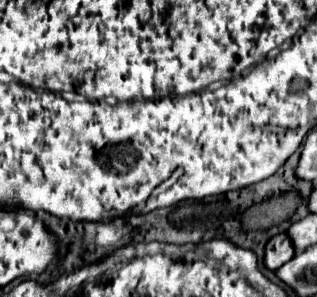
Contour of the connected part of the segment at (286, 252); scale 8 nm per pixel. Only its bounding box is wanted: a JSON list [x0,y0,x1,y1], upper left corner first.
[264,234,294,270]

